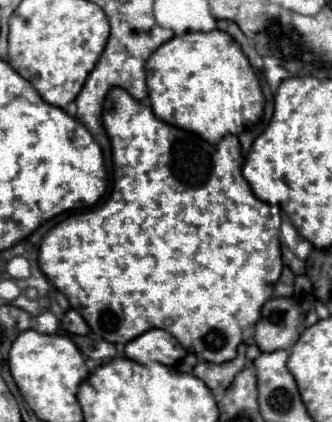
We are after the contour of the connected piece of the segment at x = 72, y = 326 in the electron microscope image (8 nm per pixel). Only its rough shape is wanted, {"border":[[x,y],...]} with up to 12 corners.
{"border":[[69,309],[61,321],[71,335],[87,335],[85,319]]}

